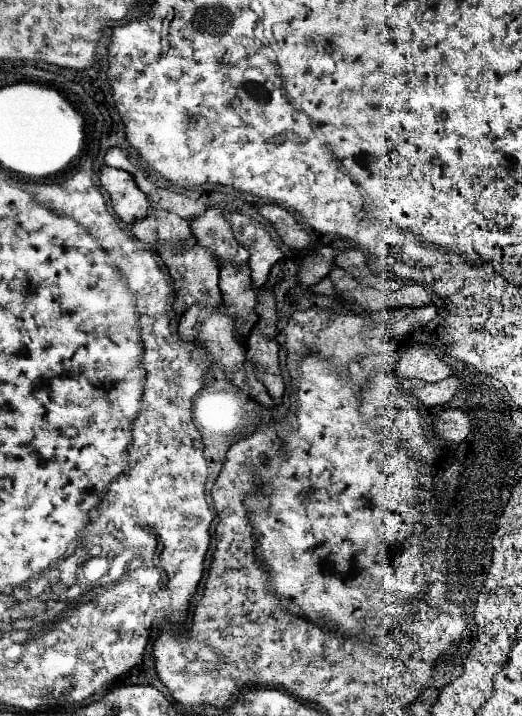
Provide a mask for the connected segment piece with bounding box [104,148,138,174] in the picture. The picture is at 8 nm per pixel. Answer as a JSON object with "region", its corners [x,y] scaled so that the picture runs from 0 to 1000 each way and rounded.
{"region":[[[211,207],[199,218],[199,229],[203,232],[218,232],[218,235],[230,235],[230,237],[241,237],[249,243],[264,243],[264,237],[253,232],[253,226],[245,223],[245,215],[241,209],[234,207]]]}

